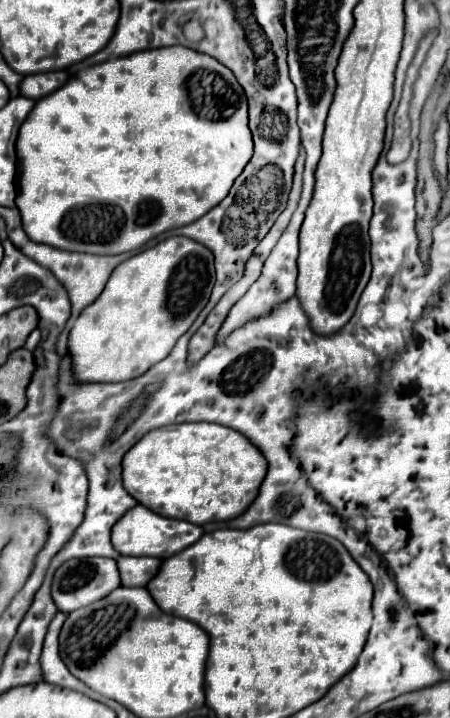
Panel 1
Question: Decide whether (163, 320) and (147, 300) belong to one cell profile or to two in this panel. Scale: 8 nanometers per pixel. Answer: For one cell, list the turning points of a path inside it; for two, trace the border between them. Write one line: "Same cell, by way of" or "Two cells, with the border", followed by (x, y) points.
Same cell, by way of (152, 312)

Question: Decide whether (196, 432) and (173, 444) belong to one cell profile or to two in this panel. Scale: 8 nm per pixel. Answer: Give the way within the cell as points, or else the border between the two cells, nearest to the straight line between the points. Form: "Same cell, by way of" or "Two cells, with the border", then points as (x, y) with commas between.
Same cell, by way of (192, 426)

